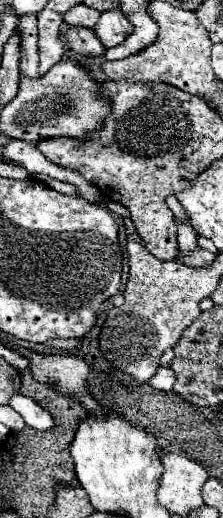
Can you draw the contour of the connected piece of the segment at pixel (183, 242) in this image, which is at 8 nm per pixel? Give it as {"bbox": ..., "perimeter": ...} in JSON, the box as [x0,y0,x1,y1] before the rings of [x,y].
{"bbox":[176,219,198,253],"perimeter":[[[176,219],[176,225],[178,225],[178,247],[182,253],[190,253],[194,251],[198,245],[196,245],[196,231],[182,219]]]}

